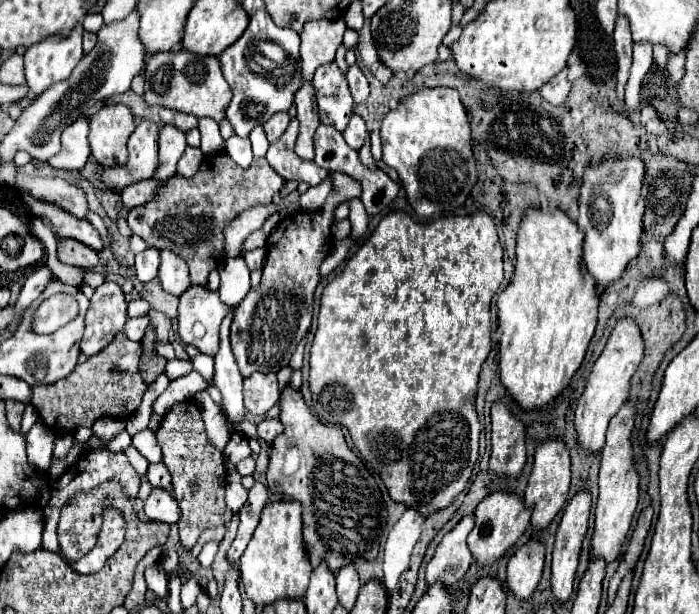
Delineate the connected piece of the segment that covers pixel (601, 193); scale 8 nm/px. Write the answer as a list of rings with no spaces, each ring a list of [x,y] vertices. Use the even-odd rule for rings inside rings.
[[[638,158],[590,164],[584,174],[584,184],[578,200],[580,214],[576,218],[576,224],[586,234],[582,244],[582,258],[588,274],[596,280],[598,290],[606,290],[610,284],[618,282],[626,266],[640,252],[644,214],[644,200],[640,198],[642,176],[644,162],[638,162]]]

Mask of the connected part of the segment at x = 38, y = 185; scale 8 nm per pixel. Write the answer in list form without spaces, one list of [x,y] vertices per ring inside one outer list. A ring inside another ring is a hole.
[[[16,172],[16,186],[22,190],[28,190],[40,200],[56,202],[64,206],[64,210],[68,210],[76,218],[84,218],[84,220],[88,218],[90,208],[84,192],[64,178],[34,178],[34,176]]]

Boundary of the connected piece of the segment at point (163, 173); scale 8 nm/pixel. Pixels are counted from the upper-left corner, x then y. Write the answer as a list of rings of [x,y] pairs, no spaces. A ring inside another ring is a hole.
[[[164,126],[160,130],[160,140],[158,140],[158,152],[160,152],[160,162],[150,180],[154,182],[164,182],[176,174],[176,164],[180,156],[184,154],[186,148],[186,134],[182,130],[176,130],[176,126]]]

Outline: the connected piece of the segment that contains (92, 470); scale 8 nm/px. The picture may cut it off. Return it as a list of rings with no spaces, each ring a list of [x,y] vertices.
[[[100,450],[100,456],[82,456],[74,468],[68,468],[54,484],[54,490],[52,490],[52,496],[48,500],[48,506],[44,508],[44,518],[46,518],[46,526],[44,526],[44,534],[42,534],[42,548],[44,550],[50,550],[50,552],[59,552],[59,543],[57,535],[57,527],[60,518],[60,512],[64,508],[64,504],[68,504],[74,494],[78,492],[90,492],[94,490],[96,486],[108,482],[108,480],[114,480],[122,486],[122,492],[126,498],[136,498],[138,496],[138,486],[140,486],[140,476],[136,474],[136,470],[128,464],[126,460],[126,454],[120,452],[120,454],[110,454],[110,452],[104,452]]]

